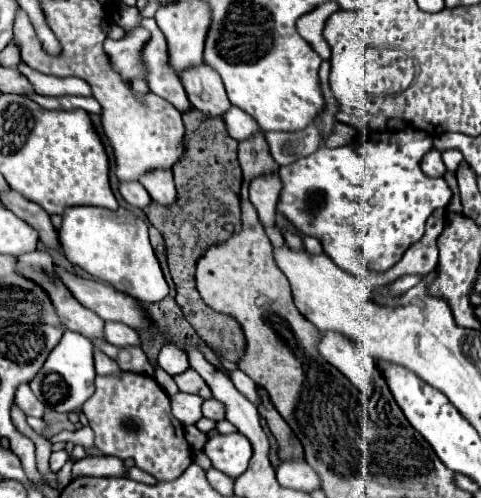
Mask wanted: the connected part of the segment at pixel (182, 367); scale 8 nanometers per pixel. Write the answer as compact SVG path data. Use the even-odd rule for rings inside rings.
M164 344L164 348L160 350L160 356L158 356L158 364L170 376L178 376L188 370L188 358L174 344Z

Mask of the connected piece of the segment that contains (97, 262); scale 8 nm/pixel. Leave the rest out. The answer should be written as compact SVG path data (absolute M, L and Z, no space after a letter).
M72 206L66 208L62 220L60 244L70 264L142 302L160 302L168 296L168 284L150 246L148 224L142 218L126 208L112 212L96 206Z

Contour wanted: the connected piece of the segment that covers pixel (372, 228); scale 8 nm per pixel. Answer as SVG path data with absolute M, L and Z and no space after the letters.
M412 126L406 130L372 132L370 138L360 138L340 148L318 148L314 154L278 170L284 182L278 198L278 212L286 216L300 234L318 238L336 266L338 258L348 258L354 272L358 272L360 266L384 272L402 258L412 242L424 236L428 216L436 208L446 208L452 198L452 190L444 178L428 178L420 170L420 160L428 148L432 148L432 138Z

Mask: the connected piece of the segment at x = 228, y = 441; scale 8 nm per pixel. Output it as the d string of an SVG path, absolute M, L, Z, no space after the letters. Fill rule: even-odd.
M240 432L216 434L206 440L202 450L210 458L212 466L230 478L244 474L252 458L252 444Z

